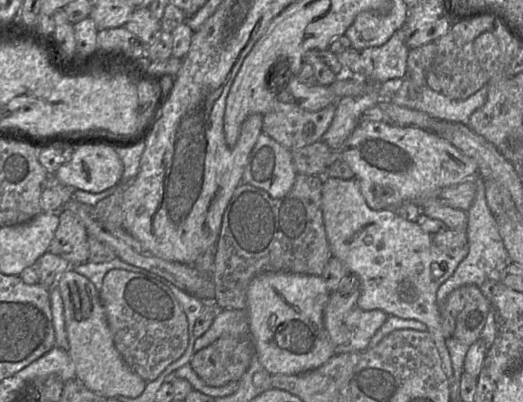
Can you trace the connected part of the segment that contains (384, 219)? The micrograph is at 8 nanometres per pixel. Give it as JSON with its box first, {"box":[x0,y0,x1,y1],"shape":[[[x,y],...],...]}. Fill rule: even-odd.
{"box":[322,178,469,384],"shape":[[[324,178],[322,211],[332,256],[339,259],[348,271],[356,275],[360,281],[361,294],[357,300],[357,306],[362,310],[382,310],[389,316],[414,319],[424,323],[439,351],[443,369],[450,384],[452,364],[445,345],[446,340],[450,337],[445,339],[437,291],[467,256],[469,244],[454,249],[438,247],[432,241],[433,235],[426,233],[418,222],[403,219],[394,210],[370,208],[355,178]]]}

